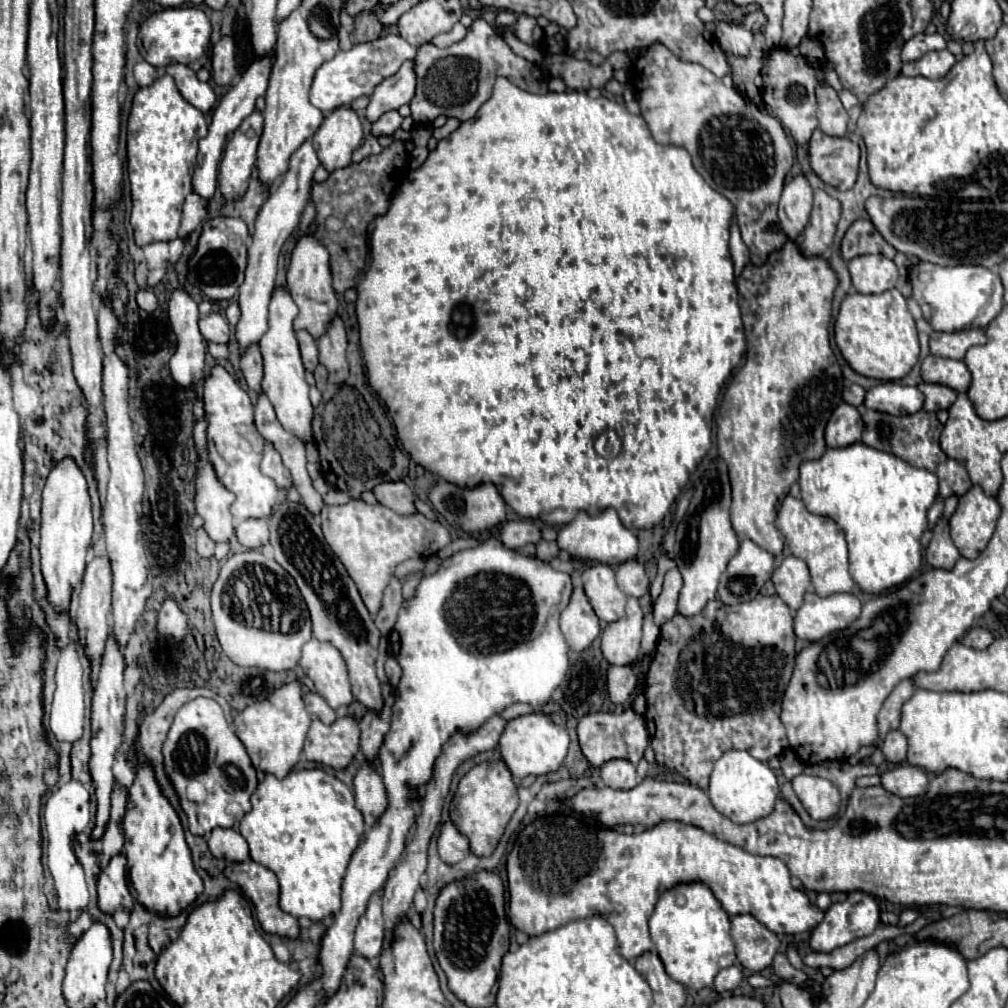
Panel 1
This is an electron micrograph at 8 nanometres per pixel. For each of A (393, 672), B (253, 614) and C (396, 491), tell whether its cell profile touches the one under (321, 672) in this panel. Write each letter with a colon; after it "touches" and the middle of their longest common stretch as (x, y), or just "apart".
A: apart
B: touches (300, 652)
C: apart

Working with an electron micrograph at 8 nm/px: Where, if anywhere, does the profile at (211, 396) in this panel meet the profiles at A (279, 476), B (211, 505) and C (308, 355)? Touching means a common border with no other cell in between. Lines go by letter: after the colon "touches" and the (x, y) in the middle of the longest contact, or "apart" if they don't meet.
A: touches (266, 474)
B: touches (224, 485)
C: apart

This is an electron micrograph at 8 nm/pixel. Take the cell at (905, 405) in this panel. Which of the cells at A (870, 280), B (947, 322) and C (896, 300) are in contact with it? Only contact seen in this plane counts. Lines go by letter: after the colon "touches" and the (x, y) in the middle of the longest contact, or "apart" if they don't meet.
A: apart
B: apart
C: touches (890, 380)

